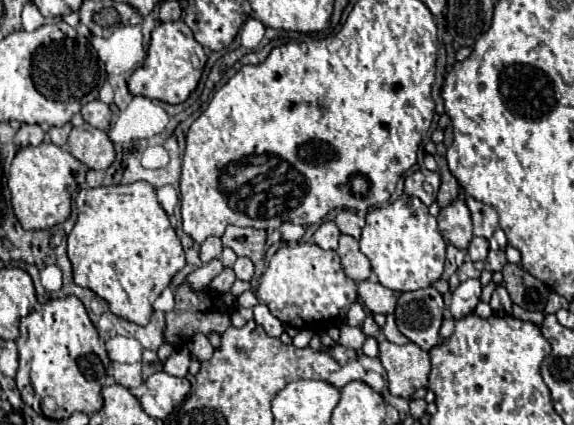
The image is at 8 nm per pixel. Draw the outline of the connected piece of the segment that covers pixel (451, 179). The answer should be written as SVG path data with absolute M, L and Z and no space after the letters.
M439 144L437 146L437 154L435 154L435 160L439 164L439 174L441 174L441 188L439 188L439 194L437 194L437 202L441 208L449 206L451 202L455 202L459 198L459 184L455 180L455 176L449 172L447 168L447 160L445 160L445 146Z

